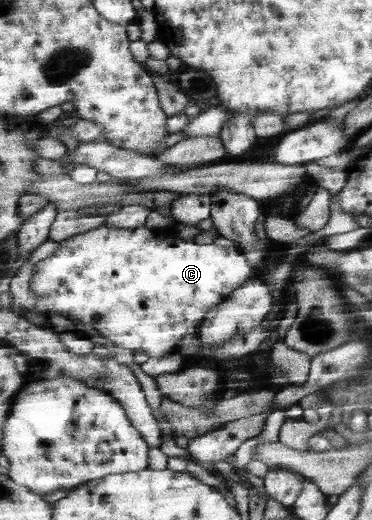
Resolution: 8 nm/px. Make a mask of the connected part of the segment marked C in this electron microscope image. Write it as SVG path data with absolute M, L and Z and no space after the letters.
M103 224L60 241L58 248L35 266L31 285L48 316L59 314L86 327L93 326L93 334L113 345L159 358L174 354L176 344L184 336L196 334L210 309L222 304L256 274L250 260L235 245L224 247L183 240L172 229L112 228Z

